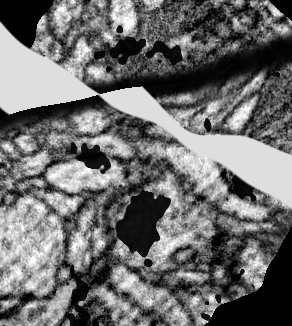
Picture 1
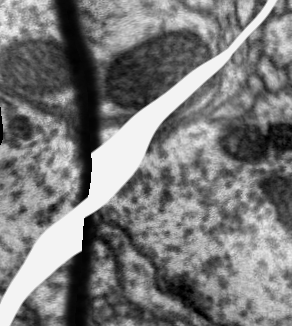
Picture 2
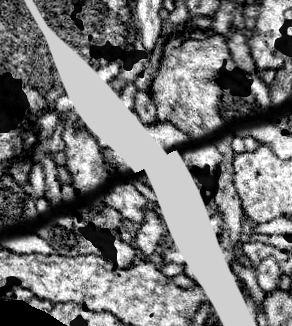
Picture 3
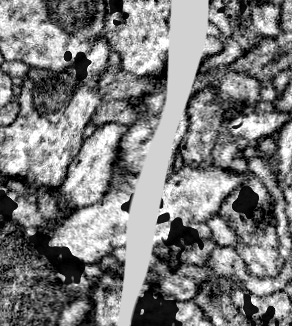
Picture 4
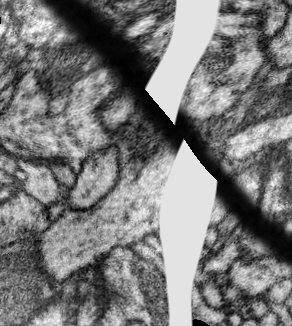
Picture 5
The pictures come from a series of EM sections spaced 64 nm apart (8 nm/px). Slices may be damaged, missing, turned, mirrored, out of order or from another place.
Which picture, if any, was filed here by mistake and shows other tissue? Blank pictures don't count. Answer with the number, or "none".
2

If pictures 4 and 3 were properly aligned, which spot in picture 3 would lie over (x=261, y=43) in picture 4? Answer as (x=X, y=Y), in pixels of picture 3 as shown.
(x=253, y=257)

